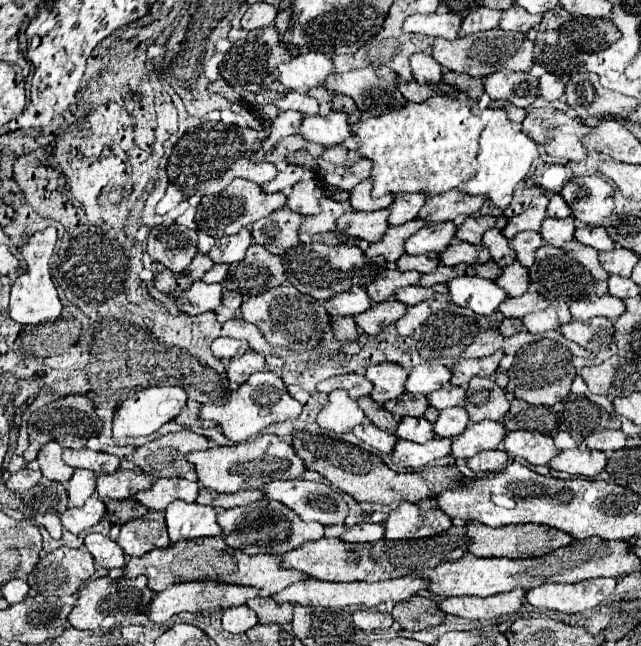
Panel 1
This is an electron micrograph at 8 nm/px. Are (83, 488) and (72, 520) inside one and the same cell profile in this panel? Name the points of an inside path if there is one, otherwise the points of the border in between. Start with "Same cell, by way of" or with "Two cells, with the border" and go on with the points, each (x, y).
Two cells, with the border (79, 507), (82, 507), (92, 496), (96, 495)

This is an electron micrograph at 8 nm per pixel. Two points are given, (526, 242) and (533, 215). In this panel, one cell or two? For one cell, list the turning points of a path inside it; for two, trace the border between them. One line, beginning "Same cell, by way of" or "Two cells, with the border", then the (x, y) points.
Two cells, with the border (509, 240), (513, 239), (515, 235), (521, 234), (522, 232), (539, 232)

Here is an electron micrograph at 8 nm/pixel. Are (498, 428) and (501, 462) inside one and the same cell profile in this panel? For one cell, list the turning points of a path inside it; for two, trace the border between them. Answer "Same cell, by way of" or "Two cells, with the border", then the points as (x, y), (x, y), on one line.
Two cells, with the border (466, 460), (470, 459), (471, 457), (474, 457), (475, 455), (477, 455), (477, 453), (481, 453), (481, 451), (495, 449), (504, 450)

